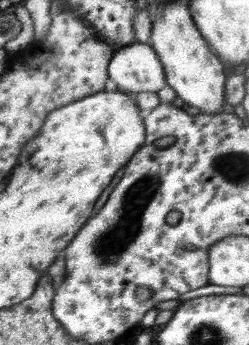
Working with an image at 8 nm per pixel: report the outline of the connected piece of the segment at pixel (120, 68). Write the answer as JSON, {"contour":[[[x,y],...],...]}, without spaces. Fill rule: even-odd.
{"contour":[[[135,42],[119,48],[111,57],[108,77],[118,90],[129,94],[158,92],[166,85],[165,70],[149,44]]]}

